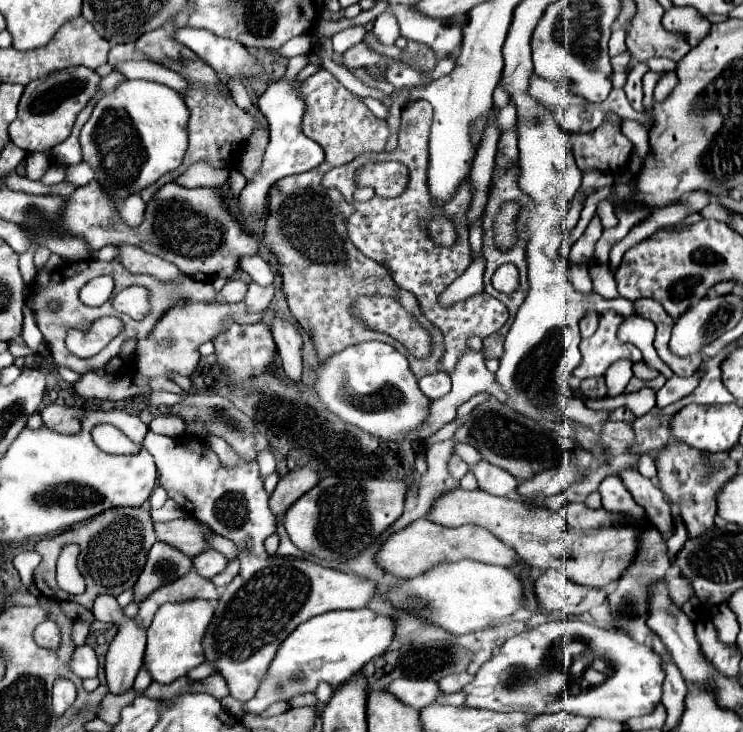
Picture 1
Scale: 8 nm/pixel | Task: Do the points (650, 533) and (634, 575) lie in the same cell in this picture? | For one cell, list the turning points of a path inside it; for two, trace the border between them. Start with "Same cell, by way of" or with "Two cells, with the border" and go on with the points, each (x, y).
Same cell, by way of (644, 554)

